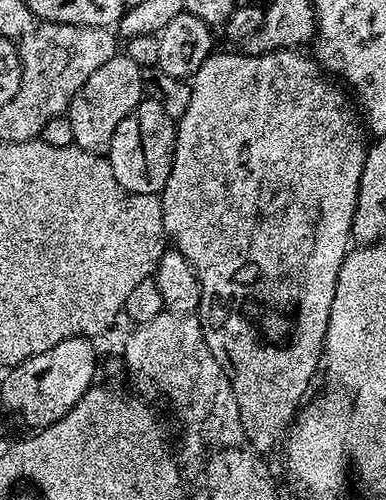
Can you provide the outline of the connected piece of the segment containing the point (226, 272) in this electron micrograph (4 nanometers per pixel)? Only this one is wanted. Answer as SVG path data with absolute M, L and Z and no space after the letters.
M240 50L210 52L203 66L199 66L197 73L191 77L191 102L187 102L187 110L183 110L180 120L176 121L177 137L171 174L167 178L165 189L159 194L166 237L171 241L172 247L181 252L187 262L191 262L199 278L201 297L195 314L201 323L203 338L211 354L215 354L215 362L219 362L219 366L229 377L235 402L239 402L239 422L243 422L245 440L248 447L258 454L271 451L276 442L278 445L283 429L289 426L299 410L299 405L306 399L305 391L308 390L313 375L316 372L318 375L319 365L323 360L327 318L331 314L331 298L335 298L339 266L343 266L345 254L351 248L355 202L359 198L359 178L363 174L367 151L366 133L350 97L345 97L332 84L334 81L326 75L316 59L308 55L300 56L301 54L297 50L268 52L258 56L246 56Z

